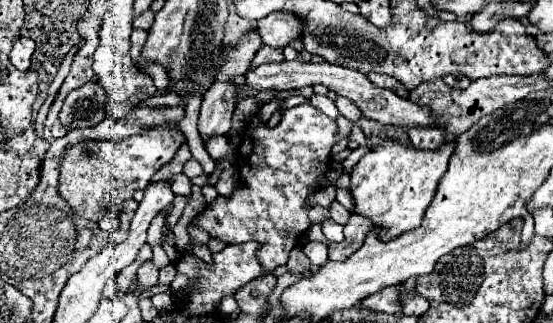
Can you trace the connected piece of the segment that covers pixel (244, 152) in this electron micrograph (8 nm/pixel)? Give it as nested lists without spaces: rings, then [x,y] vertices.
[[[310,103],[284,111],[276,127],[268,127],[258,113],[252,113],[238,147],[242,157],[240,185],[230,197],[218,195],[214,203],[206,205],[206,209],[194,217],[192,225],[226,245],[246,241],[260,243],[256,257],[266,275],[274,273],[276,267],[286,265],[288,253],[310,227],[308,199],[316,193],[318,179],[330,169],[330,153],[336,139],[336,121],[314,109]]]

